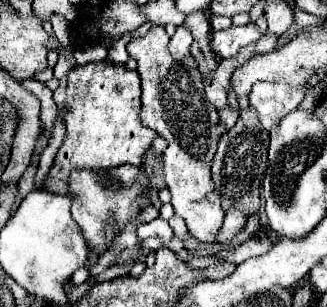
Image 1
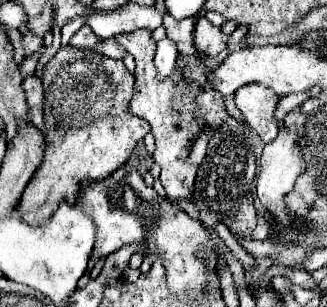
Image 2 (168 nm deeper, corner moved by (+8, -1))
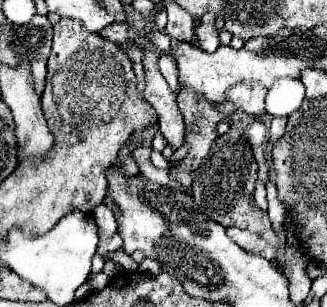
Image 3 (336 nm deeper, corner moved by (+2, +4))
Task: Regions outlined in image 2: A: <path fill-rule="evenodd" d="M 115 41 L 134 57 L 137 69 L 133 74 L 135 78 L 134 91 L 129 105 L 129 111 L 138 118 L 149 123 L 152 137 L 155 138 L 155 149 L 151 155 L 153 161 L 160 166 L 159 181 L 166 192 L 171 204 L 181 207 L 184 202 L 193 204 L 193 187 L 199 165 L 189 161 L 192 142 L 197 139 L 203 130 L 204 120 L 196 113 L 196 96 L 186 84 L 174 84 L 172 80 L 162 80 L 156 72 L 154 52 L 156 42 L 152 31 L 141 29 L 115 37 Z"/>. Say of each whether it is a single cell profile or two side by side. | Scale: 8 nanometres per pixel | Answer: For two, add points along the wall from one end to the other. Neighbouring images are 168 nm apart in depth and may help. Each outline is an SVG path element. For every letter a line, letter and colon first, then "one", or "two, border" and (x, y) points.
A: one

